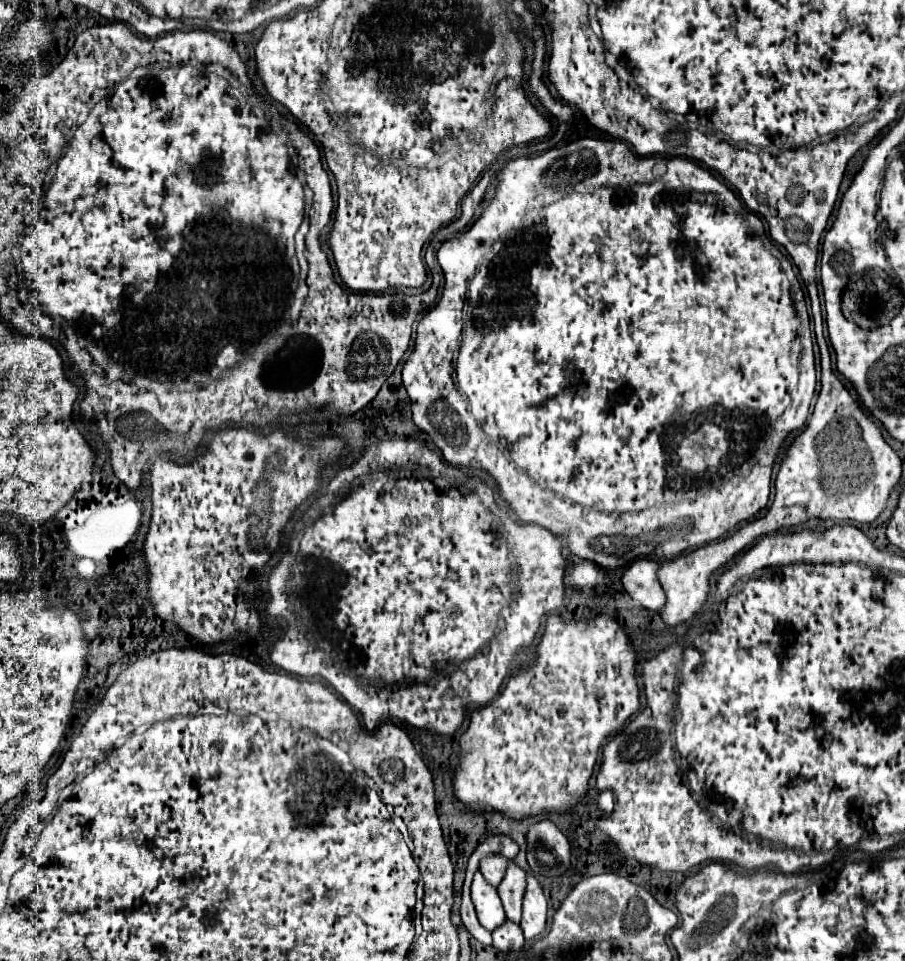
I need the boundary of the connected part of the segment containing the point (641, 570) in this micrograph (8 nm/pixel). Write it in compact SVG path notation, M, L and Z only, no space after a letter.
M649 558L635 560L625 572L623 572L623 588L627 594L637 600L647 610L659 612L665 604L665 592L657 580L657 562Z

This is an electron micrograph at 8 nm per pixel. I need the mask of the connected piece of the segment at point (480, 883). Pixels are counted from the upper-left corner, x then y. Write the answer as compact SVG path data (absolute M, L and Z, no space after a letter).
M475 872L473 884L471 884L471 900L475 904L479 922L487 930L493 932L497 926L505 922L505 912L501 906L501 898L497 894L497 888L489 886L489 882L485 882L481 872Z

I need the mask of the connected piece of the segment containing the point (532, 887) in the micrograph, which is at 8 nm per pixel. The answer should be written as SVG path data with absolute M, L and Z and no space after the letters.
M527 874L523 914L521 914L521 928L525 940L535 940L537 936L541 936L545 932L545 922L547 922L547 900L543 888L535 876Z

